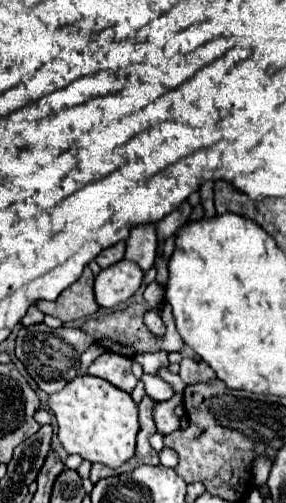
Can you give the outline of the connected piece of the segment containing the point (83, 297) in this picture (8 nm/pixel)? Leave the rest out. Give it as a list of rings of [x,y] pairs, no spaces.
[[[87,266],[81,274],[81,278],[71,284],[69,288],[65,288],[65,292],[61,292],[61,296],[55,302],[47,302],[41,300],[37,302],[39,310],[45,314],[51,314],[63,322],[73,322],[77,318],[85,318],[85,316],[93,316],[99,310],[99,304],[95,300],[93,294],[93,272]]]

